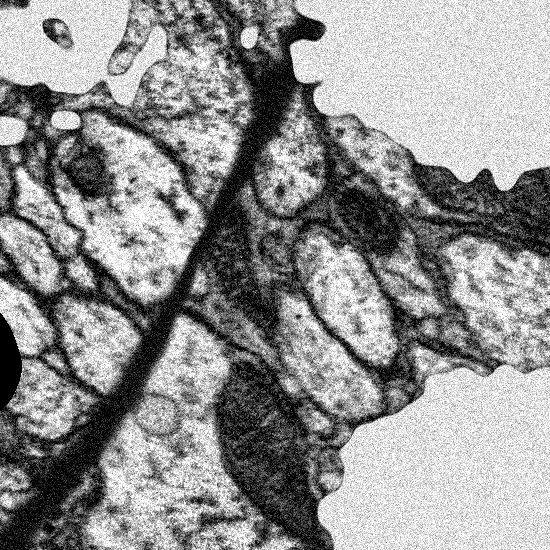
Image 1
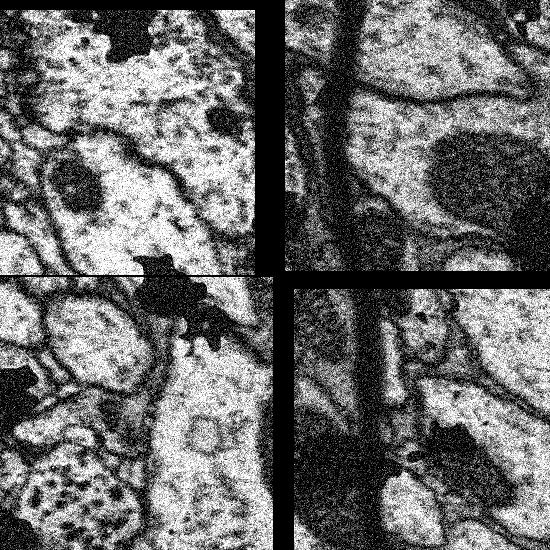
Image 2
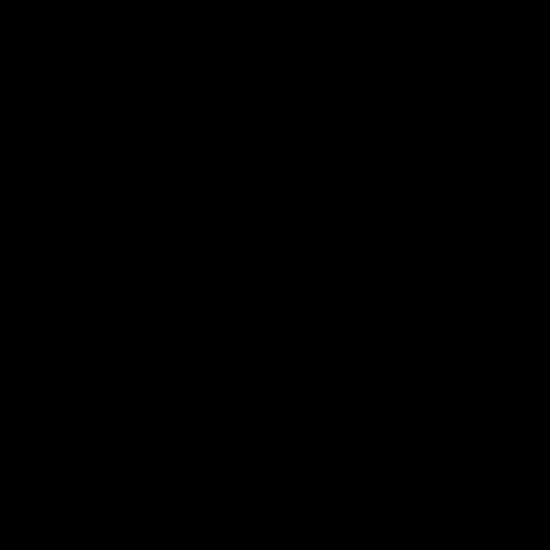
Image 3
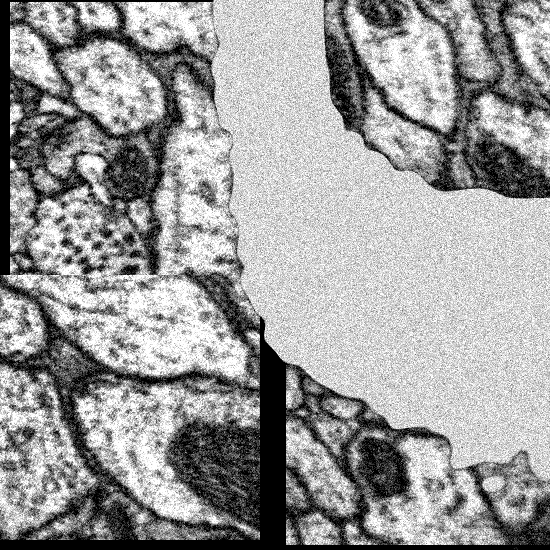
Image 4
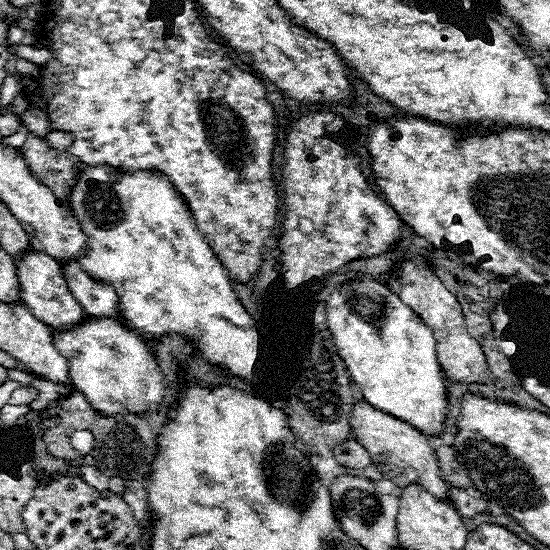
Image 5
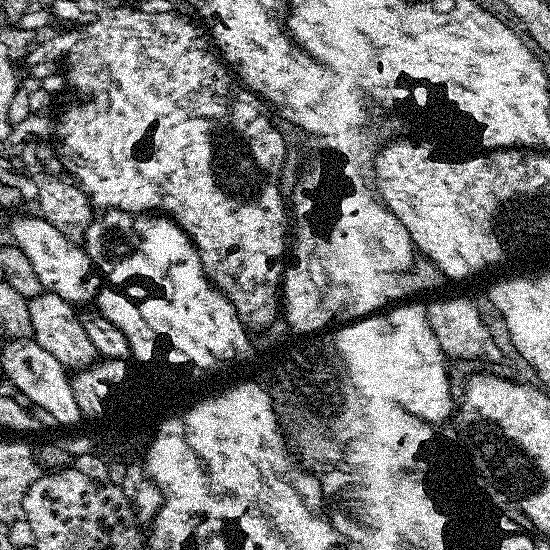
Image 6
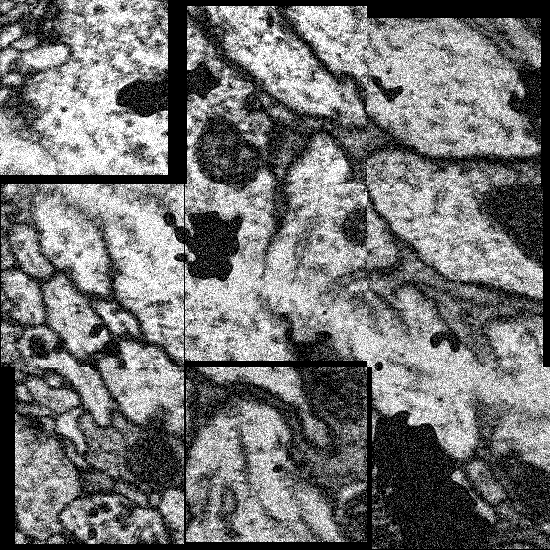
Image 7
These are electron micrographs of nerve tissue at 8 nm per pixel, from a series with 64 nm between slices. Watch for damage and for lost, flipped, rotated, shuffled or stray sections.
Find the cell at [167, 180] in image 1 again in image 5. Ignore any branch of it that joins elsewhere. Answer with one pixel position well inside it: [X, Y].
[143, 240]

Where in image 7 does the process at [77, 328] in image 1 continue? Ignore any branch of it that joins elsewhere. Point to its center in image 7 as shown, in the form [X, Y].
[153, 379]

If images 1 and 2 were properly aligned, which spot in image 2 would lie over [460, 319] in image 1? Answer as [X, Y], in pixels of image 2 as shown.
[460, 339]

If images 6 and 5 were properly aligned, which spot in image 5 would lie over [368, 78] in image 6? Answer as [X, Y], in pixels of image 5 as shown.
[367, 69]

